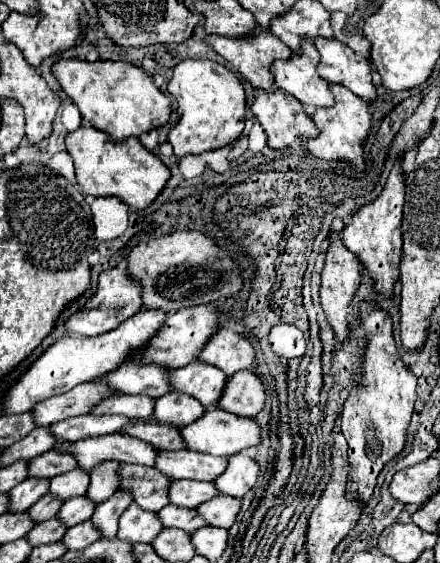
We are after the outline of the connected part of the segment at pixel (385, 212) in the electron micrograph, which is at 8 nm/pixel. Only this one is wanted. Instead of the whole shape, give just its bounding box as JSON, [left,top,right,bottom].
[342,157,404,295]

